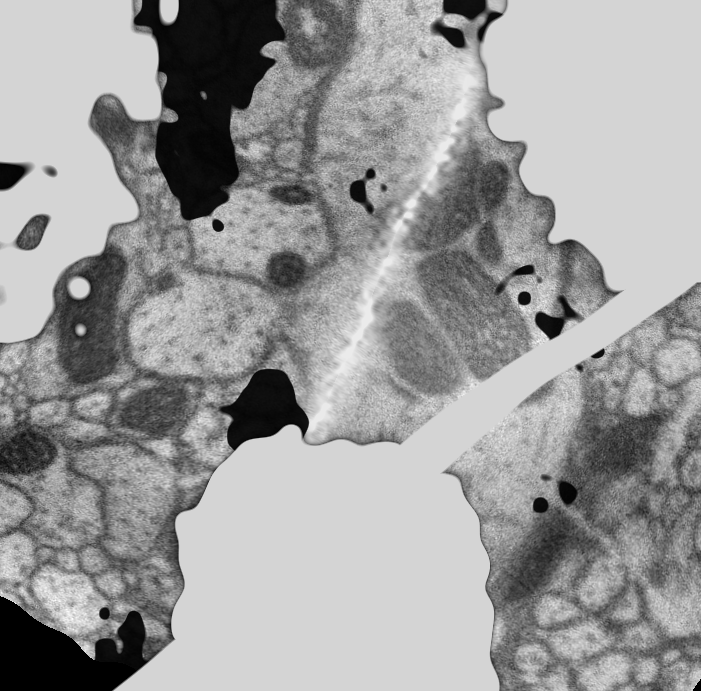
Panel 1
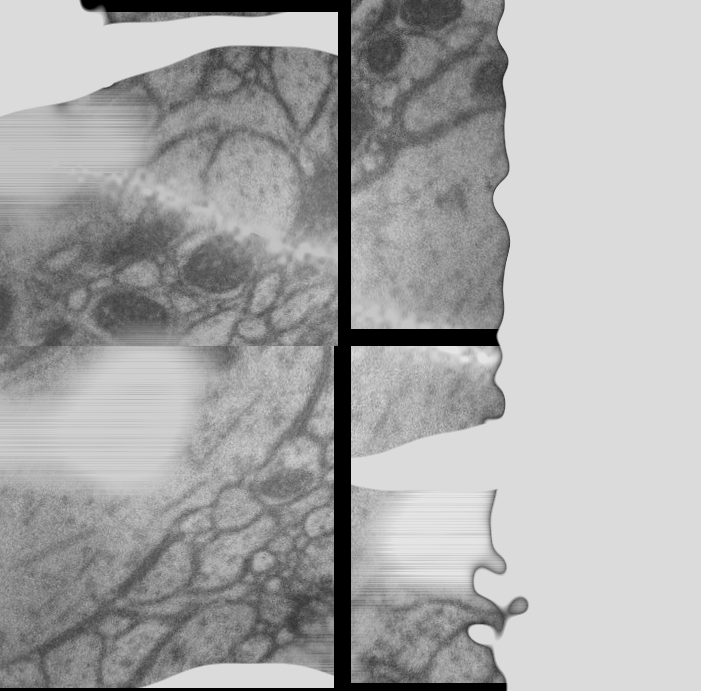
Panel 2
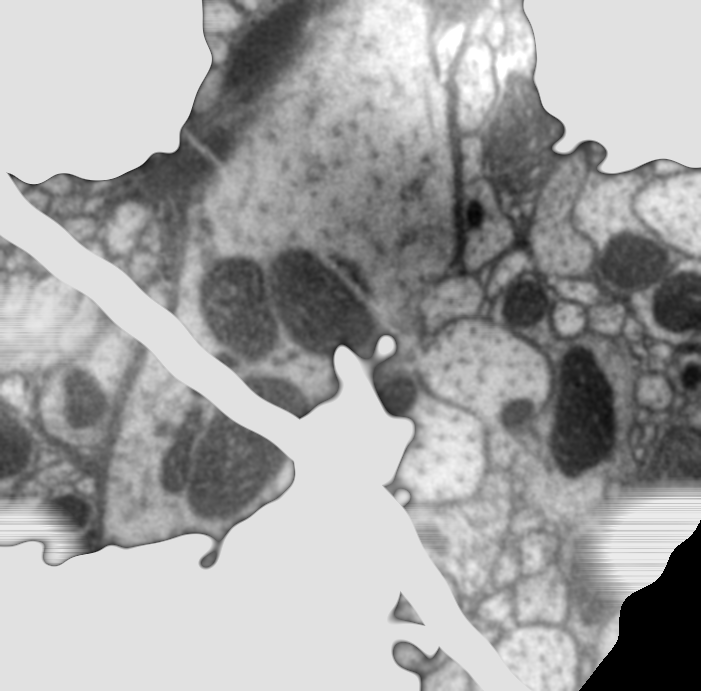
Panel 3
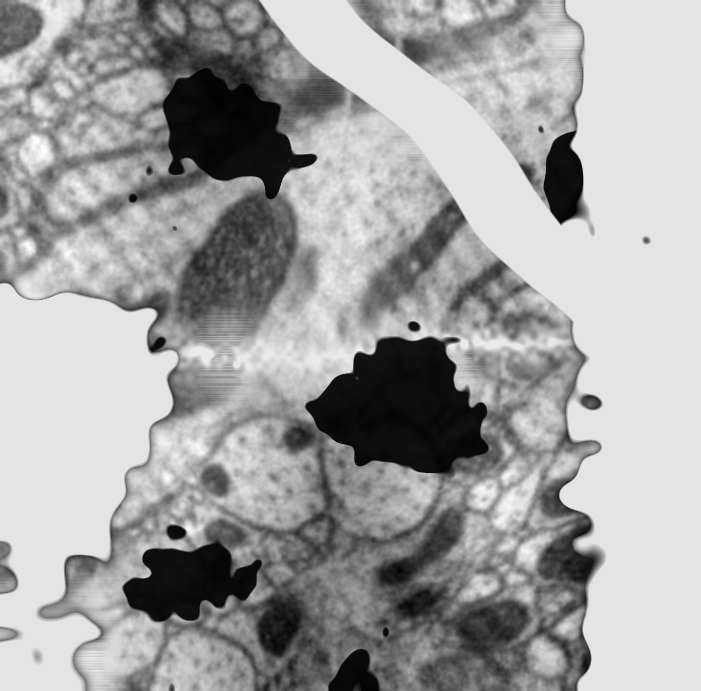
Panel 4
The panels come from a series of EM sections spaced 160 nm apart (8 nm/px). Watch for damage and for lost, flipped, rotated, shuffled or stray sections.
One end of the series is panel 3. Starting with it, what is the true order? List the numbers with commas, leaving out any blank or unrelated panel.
3, 1, 4, 2

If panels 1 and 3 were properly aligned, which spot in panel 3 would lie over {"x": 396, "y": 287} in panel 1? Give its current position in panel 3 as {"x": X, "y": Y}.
{"x": 306, "y": 344}

